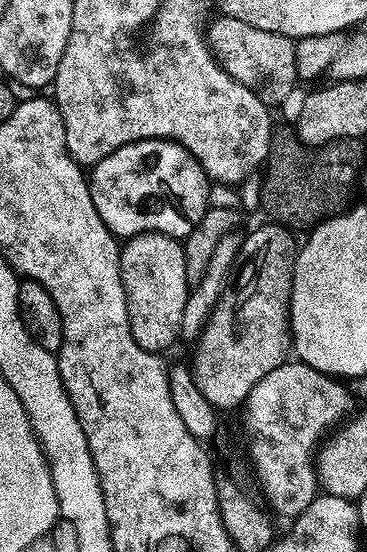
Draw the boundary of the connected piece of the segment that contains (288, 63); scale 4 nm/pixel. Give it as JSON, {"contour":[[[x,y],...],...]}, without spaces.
{"contour":[[[222,16],[222,21],[210,24],[207,38],[219,64],[235,80],[249,88],[268,107],[280,107],[283,99],[299,83],[295,67],[294,38],[284,37],[275,31],[259,31],[251,23],[239,23],[239,19]]]}

